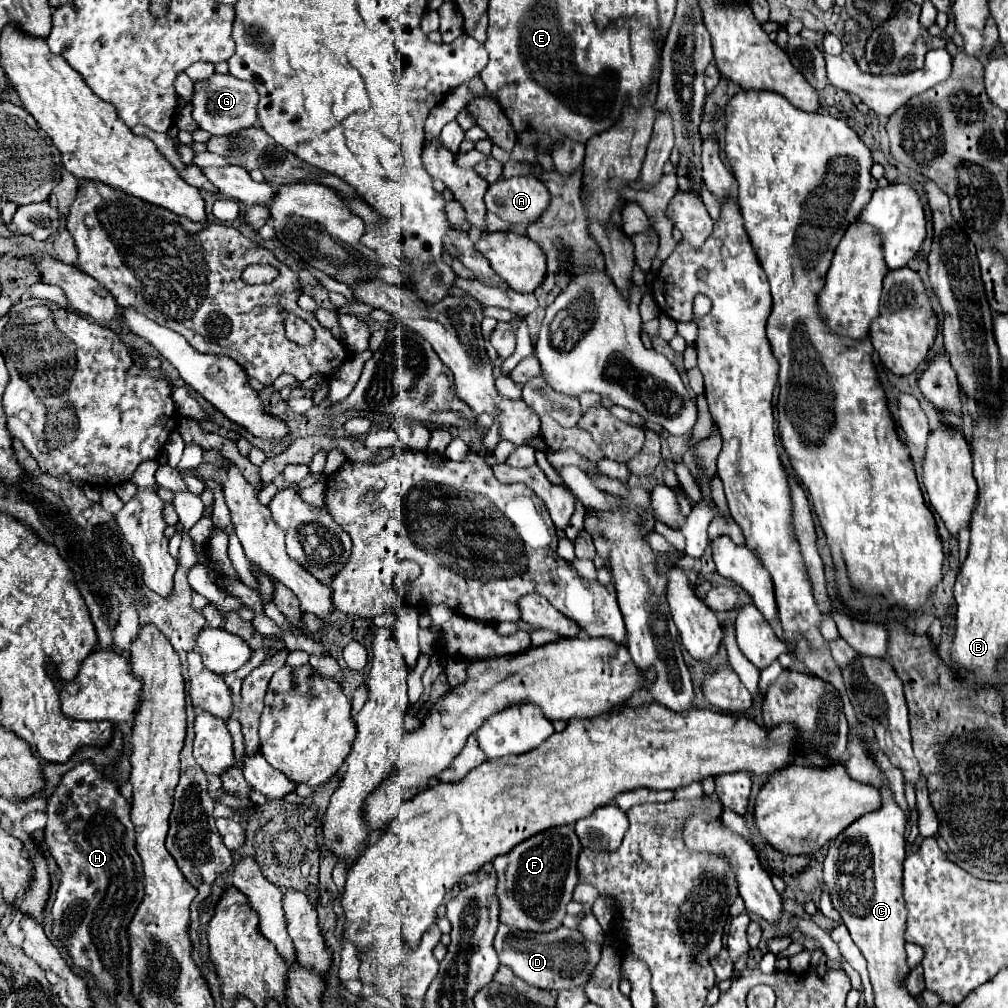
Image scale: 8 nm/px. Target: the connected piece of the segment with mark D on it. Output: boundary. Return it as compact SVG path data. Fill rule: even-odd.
M498 925L494 949L498 953L500 963L510 967L516 977L546 991L582 987L600 959L598 943L590 943L580 931L572 931L566 927L560 927L550 933L526 933L506 925Z

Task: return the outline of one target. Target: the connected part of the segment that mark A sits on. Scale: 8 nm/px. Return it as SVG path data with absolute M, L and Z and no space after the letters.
M528 175L528 177L512 177L512 179L504 179L504 181L492 183L488 187L488 191L486 191L484 203L486 203L486 211L488 213L494 213L502 221L506 221L512 227L514 233L524 235L528 225L538 221L538 217L548 209L550 193L548 193L546 185L540 179L532 177L532 175Z

